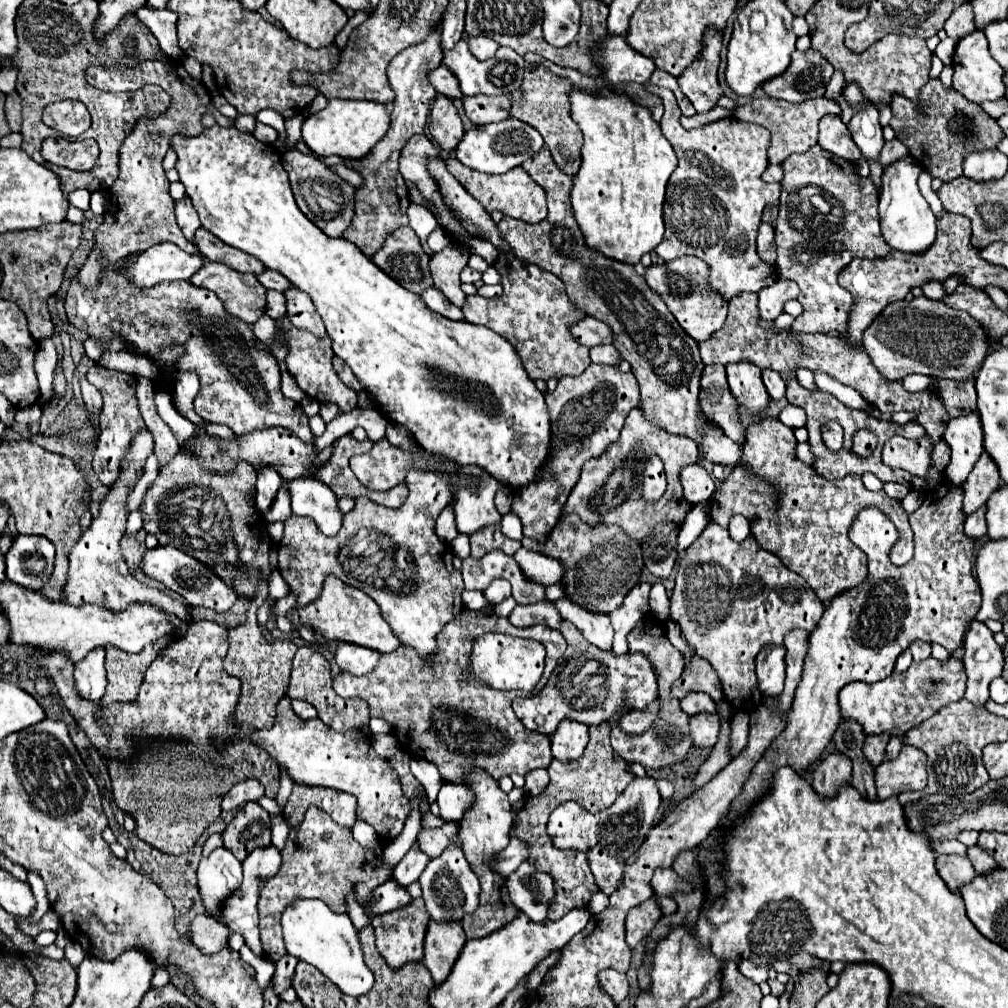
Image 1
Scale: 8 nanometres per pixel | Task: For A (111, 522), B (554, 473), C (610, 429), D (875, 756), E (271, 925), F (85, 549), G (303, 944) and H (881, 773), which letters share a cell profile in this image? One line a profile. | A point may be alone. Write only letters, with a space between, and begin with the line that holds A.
A F
B C
D
E
G
H

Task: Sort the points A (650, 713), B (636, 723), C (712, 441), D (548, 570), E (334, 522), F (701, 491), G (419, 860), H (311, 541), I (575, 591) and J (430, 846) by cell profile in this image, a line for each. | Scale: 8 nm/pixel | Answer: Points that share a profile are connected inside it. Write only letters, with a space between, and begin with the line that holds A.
A B
C
D
E
F
G
H
I
J

